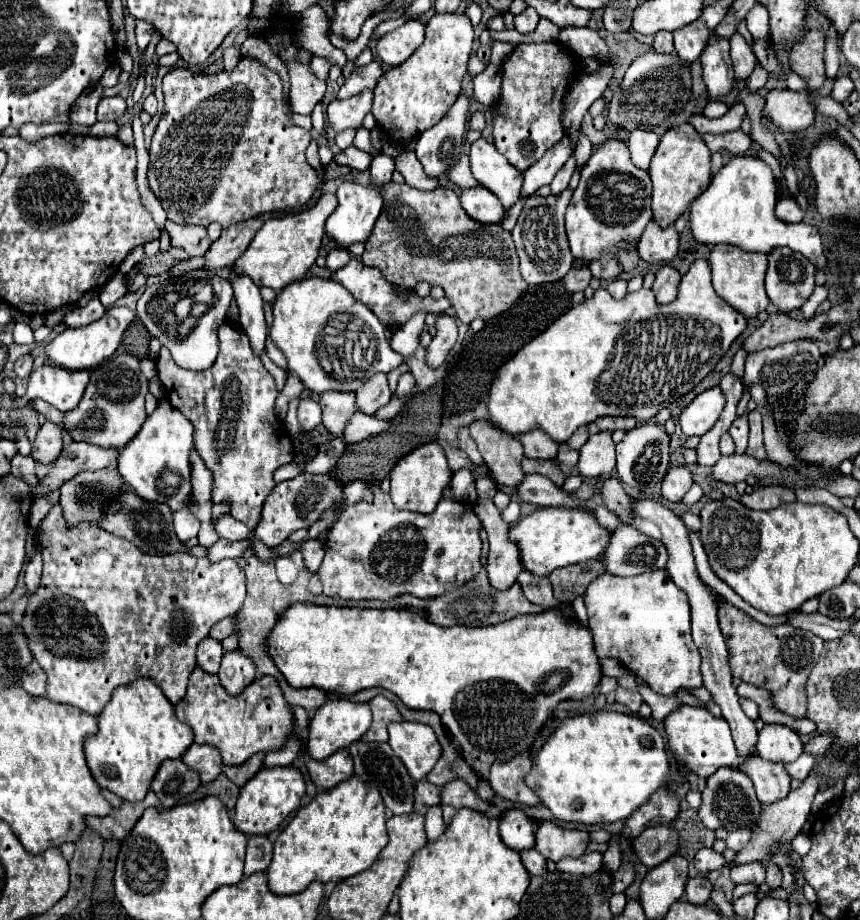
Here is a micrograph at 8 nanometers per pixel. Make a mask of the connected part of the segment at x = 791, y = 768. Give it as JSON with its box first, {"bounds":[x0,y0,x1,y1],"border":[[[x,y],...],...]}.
{"bounds":[786,754,816,780],"border":[[[802,754],[798,760],[794,760],[792,764],[786,764],[786,772],[790,778],[794,780],[804,780],[808,776],[808,772],[814,768],[816,758],[810,754]]]}

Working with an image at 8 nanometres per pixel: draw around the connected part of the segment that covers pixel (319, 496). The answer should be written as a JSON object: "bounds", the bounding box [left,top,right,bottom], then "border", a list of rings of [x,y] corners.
{"bounds":[252,472,342,548],"border":[[[300,472],[296,478],[280,482],[272,490],[268,500],[264,502],[260,524],[256,524],[256,528],[252,530],[252,536],[260,536],[260,540],[264,540],[264,544],[268,544],[270,548],[278,546],[292,532],[302,530],[302,528],[310,528],[320,518],[322,512],[336,510],[340,500],[342,500],[342,488],[338,486],[338,482],[330,474]]]}

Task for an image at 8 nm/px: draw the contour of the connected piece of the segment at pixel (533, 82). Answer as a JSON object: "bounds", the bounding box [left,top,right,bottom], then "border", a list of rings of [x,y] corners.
{"bounds":[492,42,582,172],"border":[[[544,42],[544,44],[518,44],[514,52],[502,64],[502,90],[496,106],[492,106],[492,136],[496,150],[508,158],[508,162],[524,172],[534,166],[542,154],[552,148],[562,136],[562,112],[564,112],[564,96],[572,82],[578,78],[582,62],[562,48],[558,42]]]}

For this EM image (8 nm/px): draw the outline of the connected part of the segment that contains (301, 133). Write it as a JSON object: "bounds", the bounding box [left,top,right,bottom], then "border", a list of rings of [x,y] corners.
{"bounds":[148,58,318,228],"border":[[[244,58],[238,62],[238,66],[232,72],[218,72],[212,76],[202,76],[196,74],[188,68],[172,68],[164,80],[162,80],[162,90],[164,90],[164,112],[160,116],[158,128],[154,132],[152,138],[152,146],[150,146],[150,166],[148,166],[148,184],[154,190],[156,198],[160,198],[166,214],[170,220],[178,222],[178,224],[200,224],[200,226],[208,226],[214,220],[220,220],[222,228],[228,228],[232,224],[238,224],[242,220],[254,218],[260,212],[272,212],[272,210],[288,210],[288,208],[302,208],[316,192],[318,188],[318,170],[312,168],[306,158],[304,158],[304,150],[310,144],[310,132],[304,128],[294,126],[282,108],[282,82],[280,76],[274,70],[268,70],[266,66],[262,66],[260,62],[252,60],[252,58]]]}

